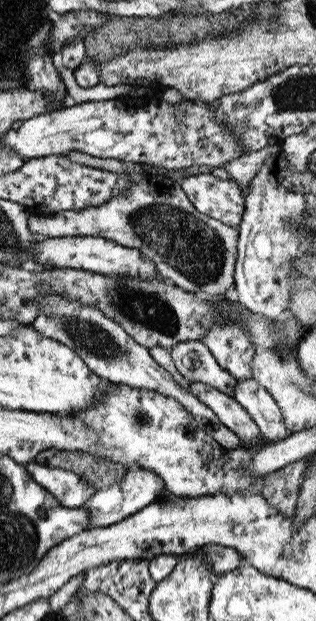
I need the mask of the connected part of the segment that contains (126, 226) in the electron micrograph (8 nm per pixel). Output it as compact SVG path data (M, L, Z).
M152 173L130 175L125 192L107 203L80 210L31 214L28 227L40 238L67 236L101 237L142 252L156 269L187 292L205 292L213 298L233 294L234 268L238 257L237 228L227 226L195 209L183 192L180 180Z

